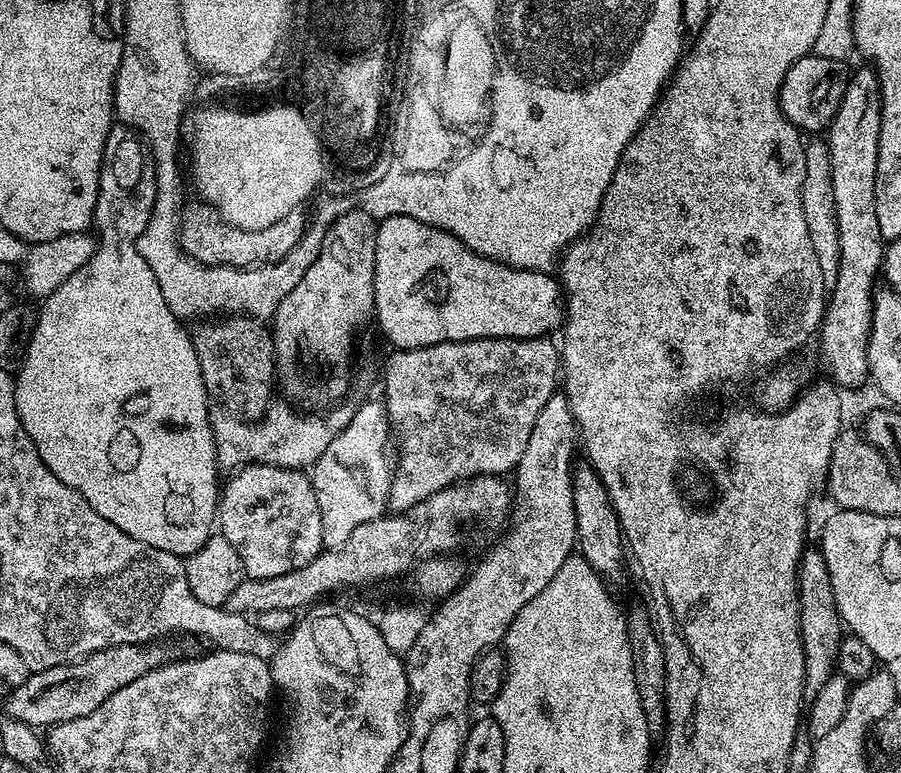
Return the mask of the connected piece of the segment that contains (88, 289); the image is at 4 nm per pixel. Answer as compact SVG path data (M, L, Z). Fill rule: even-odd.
M114 126L108 131L106 146L104 147L104 164L100 167L100 181L98 182L98 198L96 199L95 227L100 227L100 236L96 252L82 266L80 270L74 270L58 290L54 290L39 305L36 325L28 352L24 355L24 361L20 364L19 372L15 373L16 389L14 390L14 402L18 410L20 425L26 430L30 442L34 442L34 450L46 462L46 466L70 490L82 494L102 518L114 522L118 530L130 534L130 538L138 538L138 542L146 542L146 546L154 546L158 550L166 550L170 554L187 558L192 556L198 549L214 535L214 525L218 520L218 501L222 491L221 485L216 485L216 447L214 446L214 434L212 433L212 418L210 415L210 397L206 386L202 382L202 370L198 366L198 354L192 345L192 337L189 329L183 328L181 317L176 316L170 310L166 298L162 298L162 290L158 287L158 278L154 278L154 270L146 266L142 254L138 254L136 243L146 230L146 222L150 222L150 214L156 197L156 167L152 161L152 153L147 144L133 129L127 126Z

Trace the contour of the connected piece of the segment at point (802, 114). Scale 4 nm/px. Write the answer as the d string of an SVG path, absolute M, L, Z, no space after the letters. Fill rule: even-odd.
M809 54L798 58L798 62L786 72L780 87L780 108L785 118L805 133L823 133L838 114L850 75L850 68L840 60L843 59L832 54Z

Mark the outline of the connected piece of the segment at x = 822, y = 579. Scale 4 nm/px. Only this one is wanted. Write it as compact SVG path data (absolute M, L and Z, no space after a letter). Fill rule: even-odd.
M805 547L798 573L798 587L800 590L800 637L804 647L804 691L813 698L837 671L840 643L846 636L846 625L840 619L840 611L835 602L830 566L826 566L826 558L819 547Z

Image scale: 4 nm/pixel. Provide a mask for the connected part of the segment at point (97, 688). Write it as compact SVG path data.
M167 643L123 644L92 652L73 664L50 666L46 670L32 672L26 682L7 693L9 696L4 700L3 715L37 730L48 730L54 724L82 718L98 710L98 706L102 706L110 694L122 690L122 686L130 686L130 682L142 678L142 674L150 674L150 670L169 663L168 648L164 644Z

